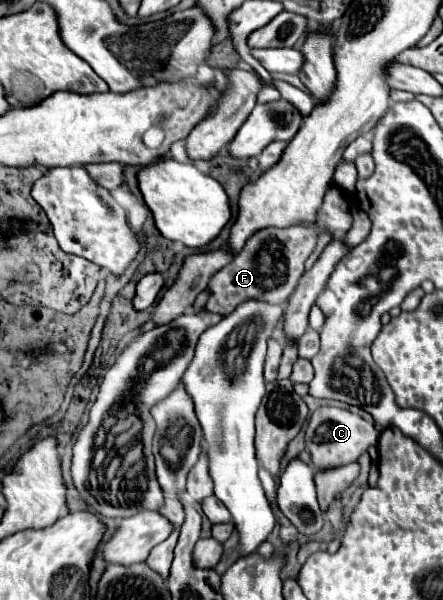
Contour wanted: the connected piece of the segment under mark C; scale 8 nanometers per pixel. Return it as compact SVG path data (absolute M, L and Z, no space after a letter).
M320 407L312 413L308 427L306 427L306 441L310 449L310 459L316 469L330 469L354 463L368 447L378 443L380 433L374 429L372 423L364 421L360 415L338 407Z

